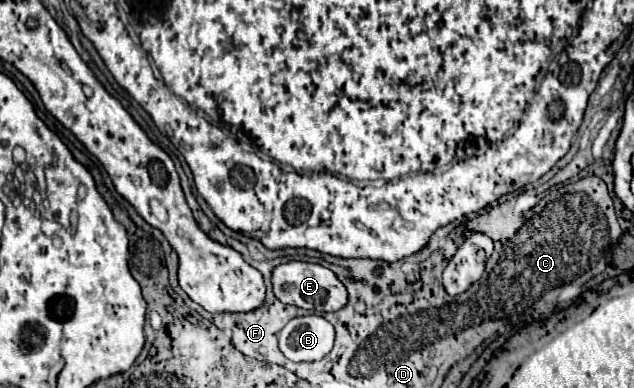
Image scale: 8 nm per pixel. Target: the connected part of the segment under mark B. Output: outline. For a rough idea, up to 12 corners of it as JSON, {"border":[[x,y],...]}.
{"border":[[320,315],[294,317],[280,331],[290,361],[320,361],[334,327]]}

